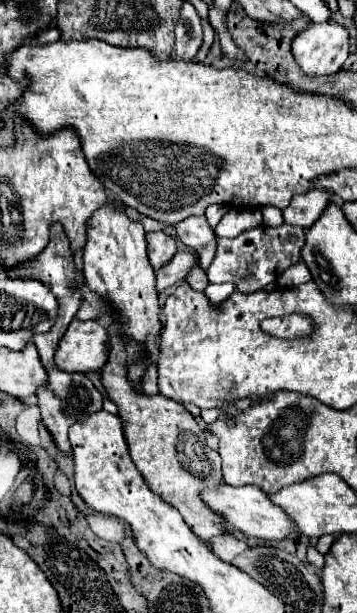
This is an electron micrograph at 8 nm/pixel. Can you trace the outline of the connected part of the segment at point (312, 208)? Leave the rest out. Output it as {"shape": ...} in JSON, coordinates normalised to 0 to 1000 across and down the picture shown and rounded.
{"shape":[[[871,307],[860,310],[860,316],[832,316],[826,323],[815,323],[810,336],[793,343],[793,359],[804,365],[826,365],[866,375],[894,359],[927,326],[933,313],[910,307]]]}

